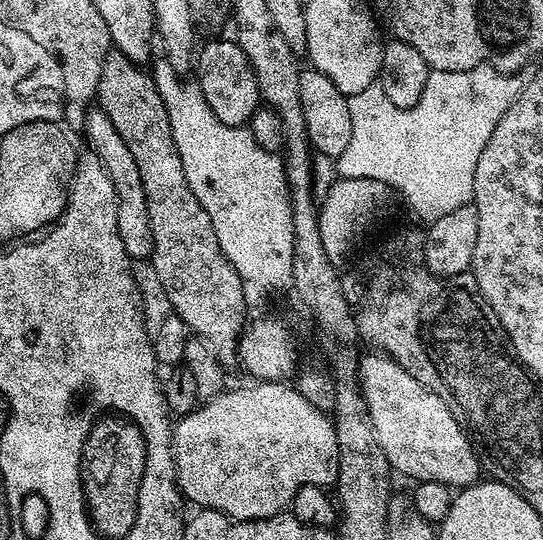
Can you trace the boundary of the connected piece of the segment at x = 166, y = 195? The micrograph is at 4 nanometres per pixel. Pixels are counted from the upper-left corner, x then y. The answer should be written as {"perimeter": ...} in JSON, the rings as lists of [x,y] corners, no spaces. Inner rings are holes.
{"perimeter":[[[113,49],[105,57],[105,65],[101,69],[97,107],[107,114],[109,121],[113,121],[117,133],[121,133],[125,146],[129,148],[133,161],[137,161],[141,185],[145,188],[145,205],[149,205],[149,225],[153,225],[153,253],[150,263],[155,266],[157,276],[168,294],[172,312],[179,315],[181,321],[185,321],[192,336],[204,339],[224,368],[231,369],[237,363],[239,336],[249,319],[249,304],[245,301],[243,282],[241,277],[237,277],[237,269],[229,265],[225,253],[221,253],[221,245],[217,245],[217,233],[213,233],[213,221],[209,221],[209,213],[201,209],[201,201],[193,197],[193,189],[189,189],[189,181],[185,181],[181,153],[177,153],[177,145],[173,145],[169,113],[165,113],[165,101],[161,101],[157,85],[140,64],[129,61],[125,53]]]}

